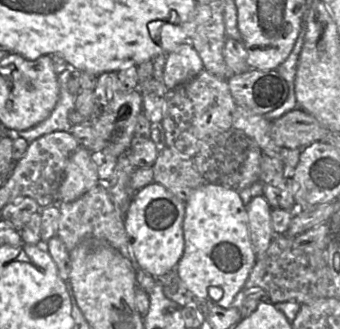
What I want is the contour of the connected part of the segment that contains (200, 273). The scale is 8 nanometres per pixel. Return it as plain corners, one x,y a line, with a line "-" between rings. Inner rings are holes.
202,184
185,202
182,228
184,252
176,266
180,279
196,297
225,309
232,307
257,261
239,192
224,185

